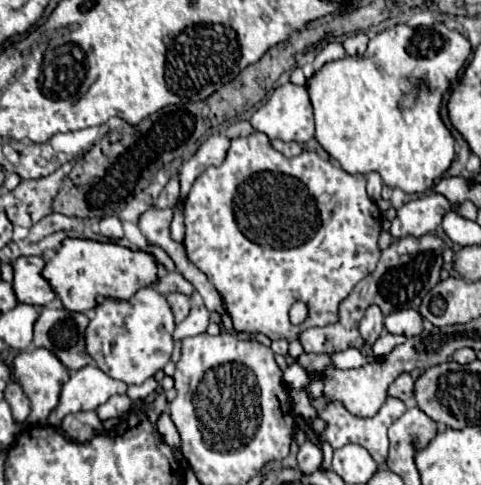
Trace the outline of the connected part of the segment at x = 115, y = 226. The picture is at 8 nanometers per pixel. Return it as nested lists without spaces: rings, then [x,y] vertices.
[[[107,217],[101,219],[101,235],[105,235],[111,241],[119,241],[123,239],[123,223],[119,221],[119,217]]]

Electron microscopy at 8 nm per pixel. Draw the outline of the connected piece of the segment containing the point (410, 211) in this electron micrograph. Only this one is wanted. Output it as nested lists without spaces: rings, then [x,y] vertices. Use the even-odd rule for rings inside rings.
[[[427,193],[415,201],[405,203],[397,209],[397,217],[391,223],[391,237],[401,239],[407,235],[421,237],[425,233],[433,233],[439,225],[443,215],[451,209],[449,201],[439,193]]]

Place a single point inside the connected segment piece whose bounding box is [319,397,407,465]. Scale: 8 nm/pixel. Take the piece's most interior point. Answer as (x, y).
(342, 427)

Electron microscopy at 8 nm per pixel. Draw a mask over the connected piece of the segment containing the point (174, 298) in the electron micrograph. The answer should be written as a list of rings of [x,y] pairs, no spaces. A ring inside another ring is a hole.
[[[169,293],[167,301],[171,303],[173,315],[175,315],[175,323],[181,323],[191,309],[191,297],[189,295],[181,295],[181,293]]]

